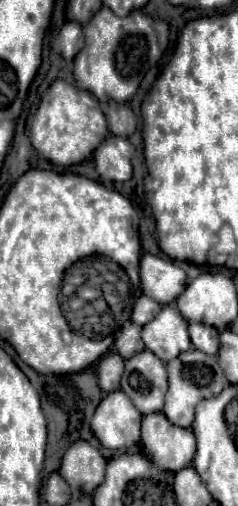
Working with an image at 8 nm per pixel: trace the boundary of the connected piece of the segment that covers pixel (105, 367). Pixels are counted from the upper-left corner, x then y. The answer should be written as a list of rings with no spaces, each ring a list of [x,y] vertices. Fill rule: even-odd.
[[[112,351],[104,355],[98,363],[98,383],[104,393],[112,393],[120,389],[120,377],[124,373],[124,359]]]

